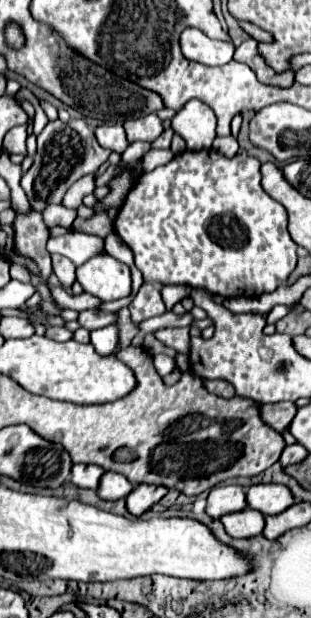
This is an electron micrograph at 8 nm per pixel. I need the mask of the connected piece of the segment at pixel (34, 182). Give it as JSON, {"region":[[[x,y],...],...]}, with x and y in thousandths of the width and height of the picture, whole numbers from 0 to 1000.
{"region":[[[225,193],[219,199],[161,196],[141,212],[122,218],[122,244],[109,254],[103,270],[71,283],[71,306],[84,309],[84,319],[96,332],[116,341],[141,341],[167,328],[199,328],[212,309],[238,293],[251,293],[270,283],[302,280],[341,257],[354,244],[322,238],[302,212],[283,206],[270,193]]]}

